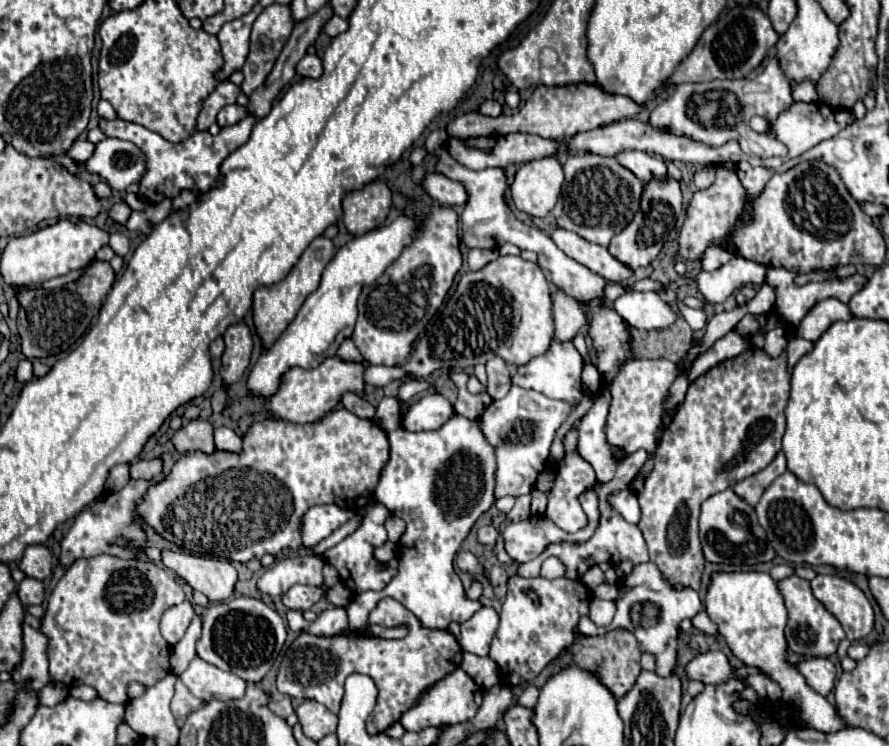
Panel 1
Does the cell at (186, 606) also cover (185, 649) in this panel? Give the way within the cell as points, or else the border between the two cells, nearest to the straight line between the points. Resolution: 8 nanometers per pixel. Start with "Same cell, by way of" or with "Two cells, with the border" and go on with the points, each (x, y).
Two cells, with the border (172, 646), (177, 645), (183, 639), (189, 625), (191, 625), (198, 612)

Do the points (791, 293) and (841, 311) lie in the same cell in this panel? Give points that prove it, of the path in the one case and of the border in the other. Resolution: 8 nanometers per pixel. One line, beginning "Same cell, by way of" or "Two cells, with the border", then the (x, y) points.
Two cells, with the border (794, 330), (801, 324), (803, 317), (823, 299), (834, 297), (848, 304)

